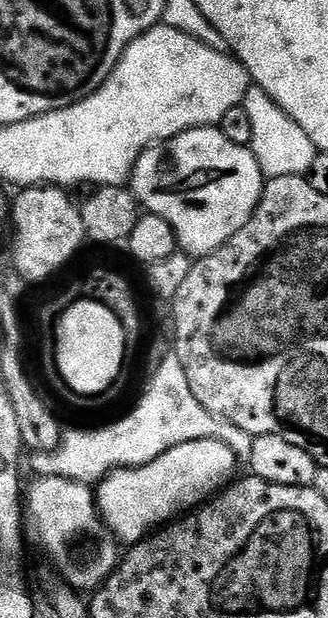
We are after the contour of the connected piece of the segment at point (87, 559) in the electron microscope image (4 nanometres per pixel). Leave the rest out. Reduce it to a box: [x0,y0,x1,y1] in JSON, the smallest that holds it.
[24,475,120,593]

